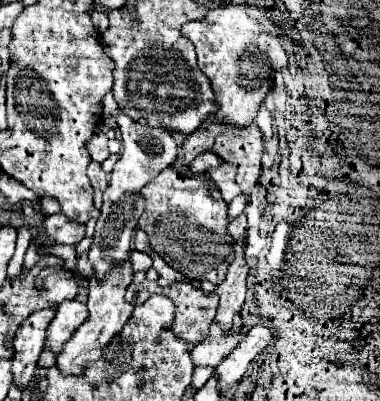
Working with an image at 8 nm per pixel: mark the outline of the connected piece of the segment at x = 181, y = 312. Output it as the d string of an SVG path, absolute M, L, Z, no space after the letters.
M144 280L141 284L131 283L128 290L130 289L132 293L133 301L129 302L131 304L141 304L144 299L140 299L140 293L143 290L148 290L148 293L159 293L174 299L174 305L176 305L176 319L172 323L172 331L174 335L178 335L180 339L188 341L188 343L200 343L202 339L206 339L208 335L208 327L210 323L214 321L214 315L216 315L216 307L218 307L218 295L216 293L204 293L200 287L194 287L190 281L178 281L169 287L159 287L156 282L151 282Z

